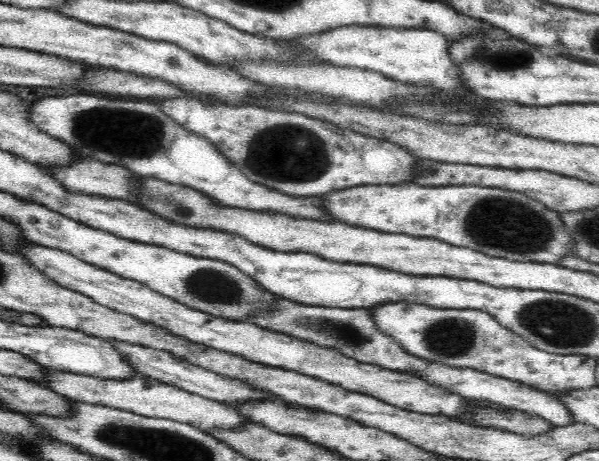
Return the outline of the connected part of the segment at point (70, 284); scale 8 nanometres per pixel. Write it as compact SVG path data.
M31 244L22 249L22 256L60 287L82 294L121 314L127 314L140 321L162 327L162 329L195 344L203 344L231 355L240 355L247 360L266 366L299 372L307 377L341 386L347 391L370 395L383 403L391 404L393 407L403 408L405 411L425 415L443 415L451 421L467 423L473 427L501 429L521 436L538 436L549 433L554 428L541 417L501 408L501 406L493 406L487 402L465 399L457 393L440 385L433 385L413 374L391 371L379 365L361 363L355 358L345 357L333 347L319 347L316 343L286 333L263 329L253 322L231 321L197 311L195 308L185 307L182 303L160 295L157 291L152 291L141 283L131 279L123 279L103 268L85 263L65 251Z

